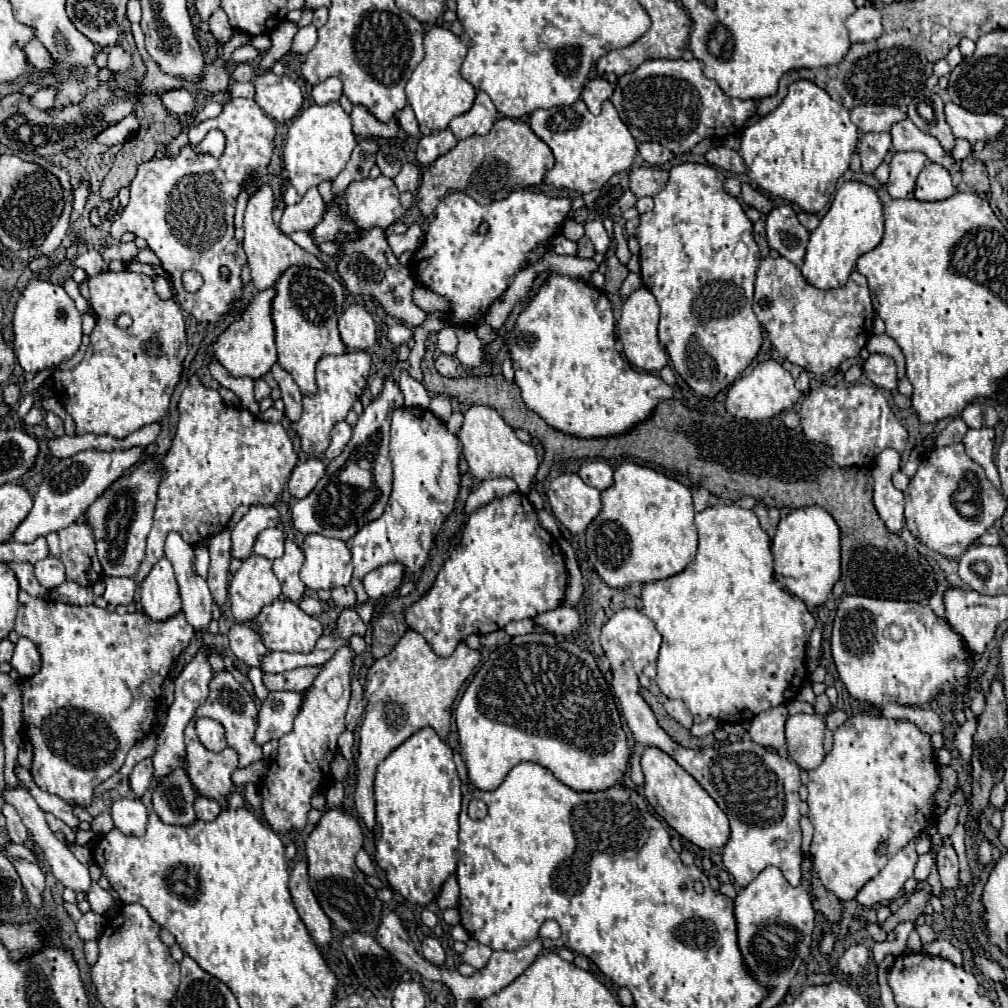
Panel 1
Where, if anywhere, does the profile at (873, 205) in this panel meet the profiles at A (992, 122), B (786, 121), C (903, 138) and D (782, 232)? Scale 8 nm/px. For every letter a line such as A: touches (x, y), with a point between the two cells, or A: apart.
A: apart
B: touches (834, 192)
C: apart
D: touches (805, 250)

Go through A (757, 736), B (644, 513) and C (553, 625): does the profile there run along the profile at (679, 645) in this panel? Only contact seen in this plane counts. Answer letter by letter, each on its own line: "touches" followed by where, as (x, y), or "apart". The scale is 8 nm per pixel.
A: touches (767, 710)
B: touches (689, 563)
C: apart

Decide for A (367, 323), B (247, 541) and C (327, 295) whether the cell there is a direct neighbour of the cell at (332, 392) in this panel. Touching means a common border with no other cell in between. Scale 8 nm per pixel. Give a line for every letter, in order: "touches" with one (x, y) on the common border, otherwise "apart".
A: touches (359, 349)
B: apart
C: touches (314, 371)

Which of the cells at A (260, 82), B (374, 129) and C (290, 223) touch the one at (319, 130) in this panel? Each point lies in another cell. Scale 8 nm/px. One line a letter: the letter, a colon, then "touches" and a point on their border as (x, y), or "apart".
A: touches (294, 116)
B: touches (351, 127)
C: touches (307, 191)

